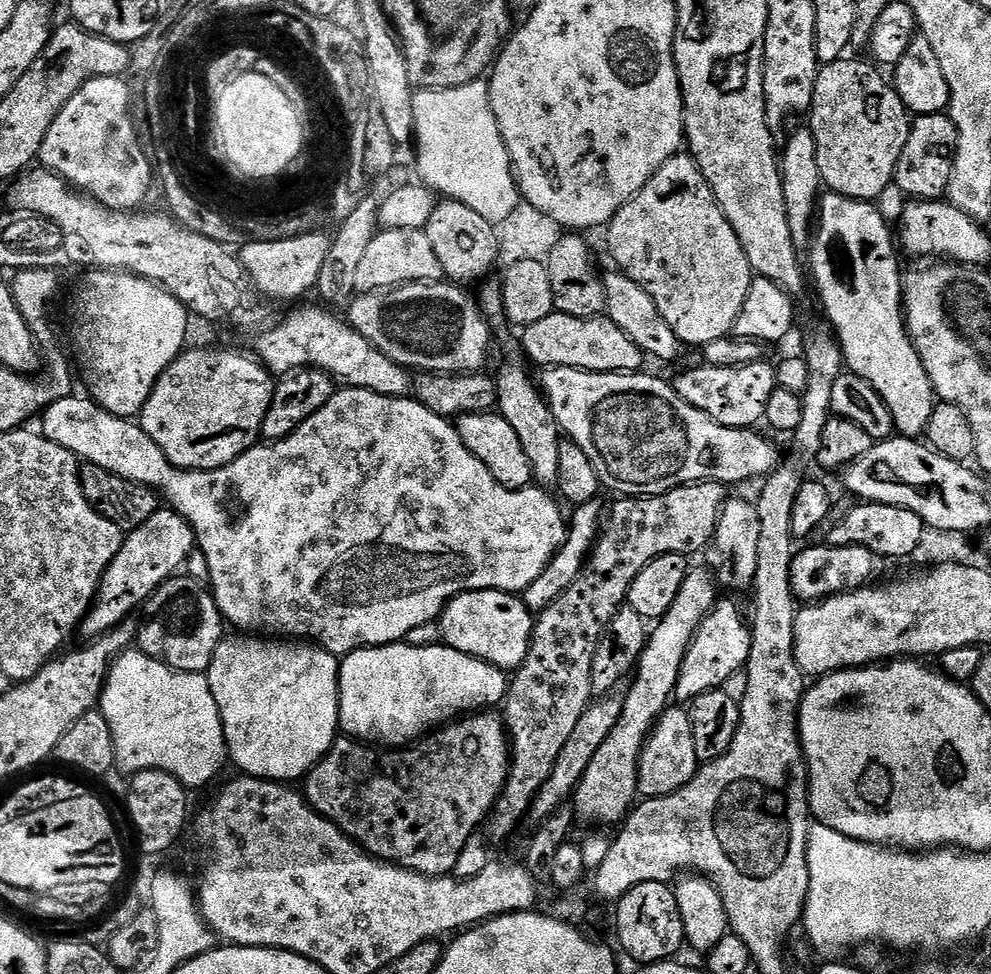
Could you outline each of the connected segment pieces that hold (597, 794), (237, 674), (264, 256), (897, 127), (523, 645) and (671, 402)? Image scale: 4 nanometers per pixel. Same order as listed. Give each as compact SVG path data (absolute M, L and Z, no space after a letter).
M689 571L686 582L682 582L682 590L678 590L678 598L674 598L674 606L670 606L663 620L651 629L648 644L634 669L634 679L627 685L628 692L623 693L622 718L616 720L614 730L610 730L610 736L602 742L598 754L594 754L590 766L586 766L586 774L574 793L575 815L592 824L588 826L619 825L632 811L638 796L636 779L640 751L648 741L653 724L673 703L682 658L694 638L696 627L717 602L716 588L718 584L713 573L711 576L708 572Z
M256 634L232 635L236 636L221 639L206 673L210 694L214 694L214 702L218 702L224 727L224 744L228 747L231 763L236 763L243 775L256 776L260 780L299 781L307 777L338 738L340 660L311 642L261 638Z
M309 230L300 236L282 241L264 241L256 238L239 249L240 263L251 276L256 291L261 297L272 300L296 300L315 289L318 274L322 274L322 264L326 262L329 237Z
M848 59L823 65L816 73L810 127L818 142L818 170L831 191L876 202L893 183L898 157L912 129L910 113L895 87L880 77L879 67Z
M498 590L463 592L444 608L438 621L443 643L462 654L484 660L495 668L515 670L526 658L534 614L519 595Z
M551 366L545 367L541 372L544 373L538 376L538 384L544 393L545 400L548 401L550 410L556 419L556 425L560 428L561 433L567 439L573 440L582 450L582 454L586 454L586 458L590 458L590 466L594 470L594 474L598 474L601 485L607 491L609 488L612 492L620 492L616 494L621 497L660 496L663 492L680 488L684 484L698 484L706 480L716 480L719 484L725 486L744 484L751 476L767 477L768 473L773 472L781 463L782 452L780 456L779 450L766 437L759 436L756 430L752 428L731 428L714 422L702 410L690 406L690 402L683 400L669 381L667 384L666 381L659 380L656 376L644 376L645 374L634 372L586 372L582 368L554 368Z

